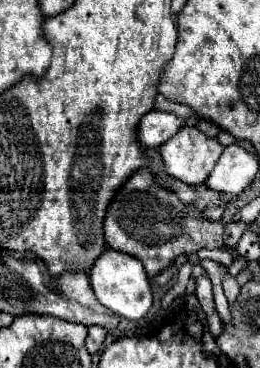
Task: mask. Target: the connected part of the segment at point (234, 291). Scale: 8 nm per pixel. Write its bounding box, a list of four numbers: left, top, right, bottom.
[223,272,239,302]

